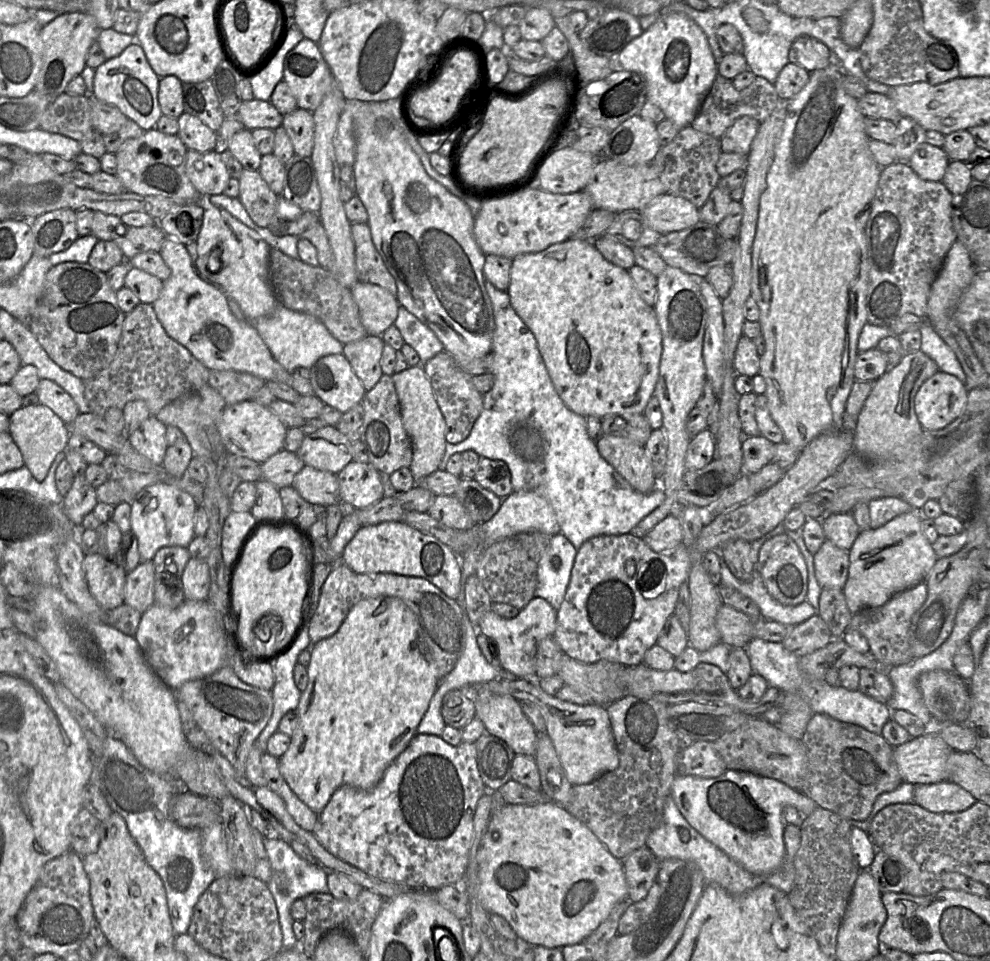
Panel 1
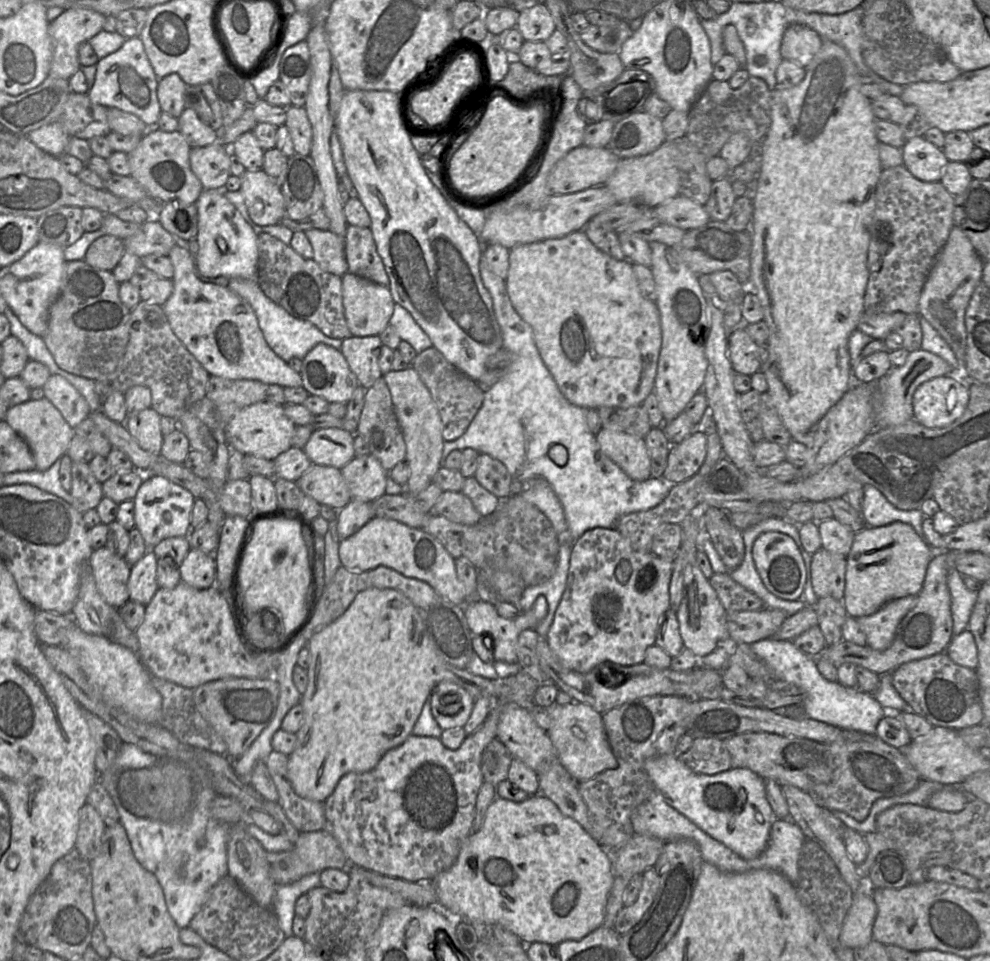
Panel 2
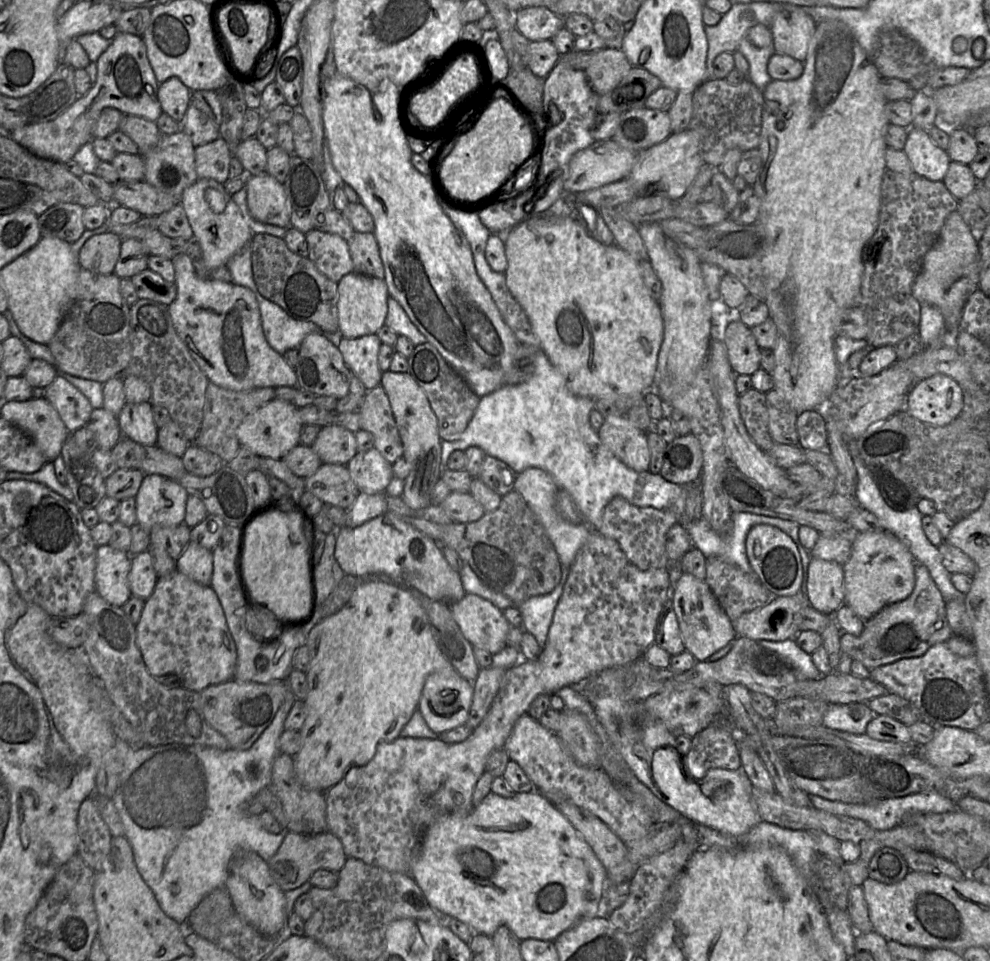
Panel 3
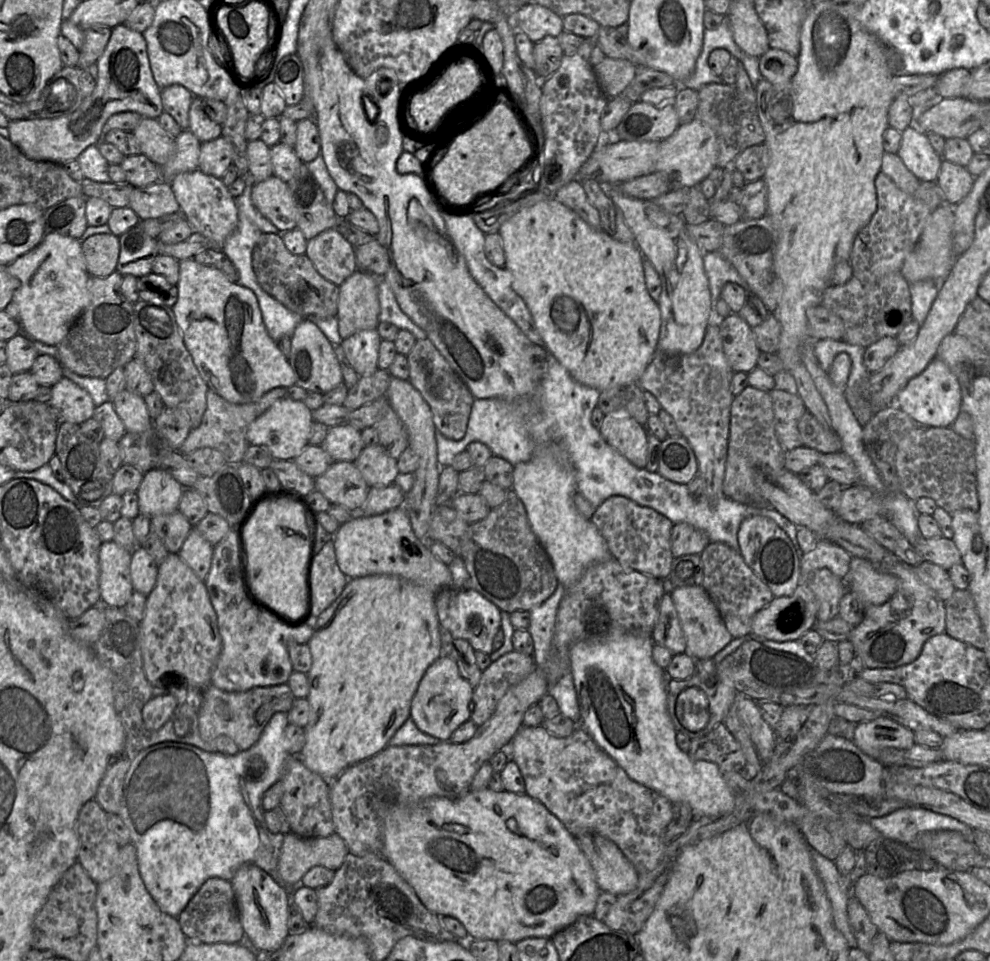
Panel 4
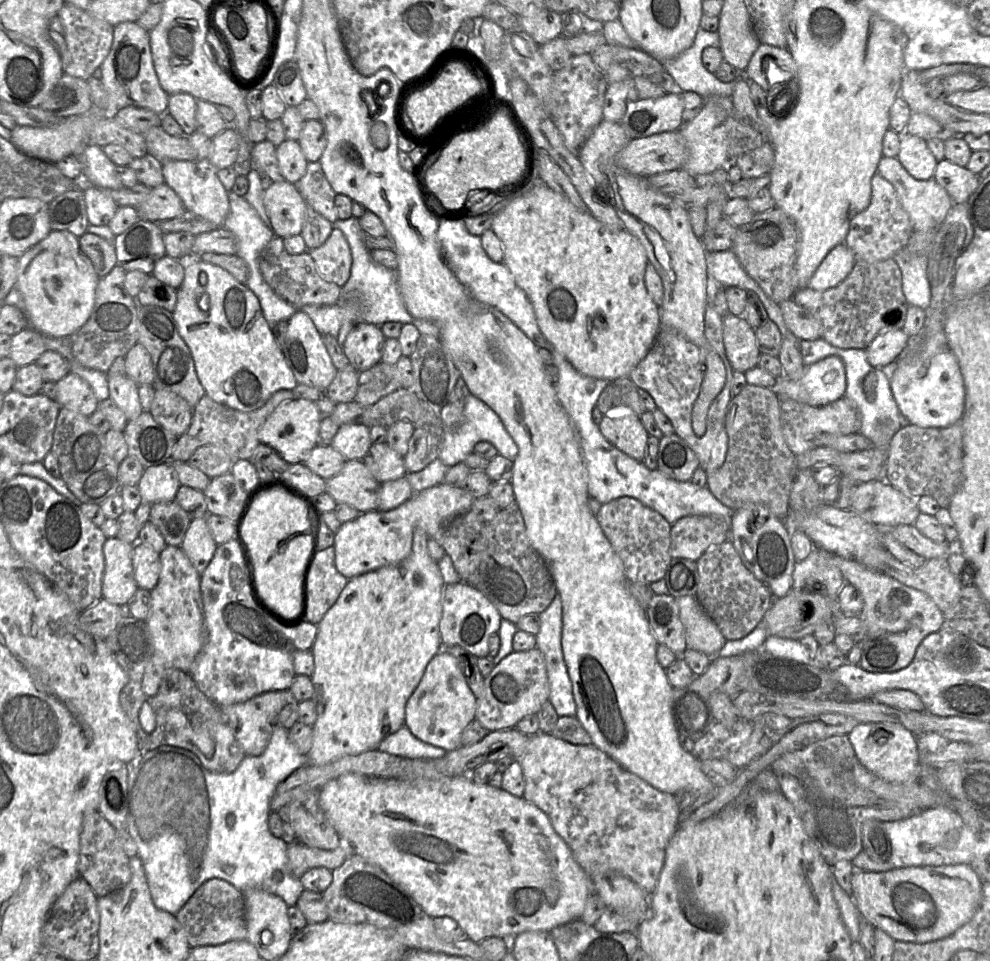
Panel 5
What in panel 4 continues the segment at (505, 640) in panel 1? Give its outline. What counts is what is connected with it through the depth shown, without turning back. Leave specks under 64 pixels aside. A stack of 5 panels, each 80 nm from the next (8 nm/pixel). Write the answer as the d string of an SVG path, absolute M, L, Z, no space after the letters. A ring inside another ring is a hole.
M444 588L436 593L436 613L440 625L447 629L455 638L468 641L474 650L491 655L493 640L501 630L502 611L491 601L473 589Z

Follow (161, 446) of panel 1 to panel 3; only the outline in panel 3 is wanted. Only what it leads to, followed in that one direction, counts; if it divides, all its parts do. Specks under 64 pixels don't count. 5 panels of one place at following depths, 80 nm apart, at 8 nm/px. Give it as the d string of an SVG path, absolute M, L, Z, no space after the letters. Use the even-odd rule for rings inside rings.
M126 402L117 418L122 437L127 437L143 446L157 445L158 428L149 402L137 404Z

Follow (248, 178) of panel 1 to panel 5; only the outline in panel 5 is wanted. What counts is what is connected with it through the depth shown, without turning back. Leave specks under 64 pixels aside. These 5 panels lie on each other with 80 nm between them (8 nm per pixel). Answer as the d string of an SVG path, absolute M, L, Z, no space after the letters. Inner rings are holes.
M287 181L266 183L263 203L276 236L285 239L301 234L308 204L295 185Z

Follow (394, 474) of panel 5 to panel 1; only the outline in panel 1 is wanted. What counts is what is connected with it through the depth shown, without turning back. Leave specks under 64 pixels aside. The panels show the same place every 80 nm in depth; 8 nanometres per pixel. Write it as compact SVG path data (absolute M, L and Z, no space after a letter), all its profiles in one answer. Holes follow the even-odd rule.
M353 460L336 476L345 508L363 509L384 497L382 474L370 463Z

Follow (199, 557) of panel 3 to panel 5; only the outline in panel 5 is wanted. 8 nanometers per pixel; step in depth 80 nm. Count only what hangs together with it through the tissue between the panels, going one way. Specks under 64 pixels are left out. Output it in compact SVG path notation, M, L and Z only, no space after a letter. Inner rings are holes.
M205 517L191 520L179 547L188 557L198 574L201 575L217 548Z

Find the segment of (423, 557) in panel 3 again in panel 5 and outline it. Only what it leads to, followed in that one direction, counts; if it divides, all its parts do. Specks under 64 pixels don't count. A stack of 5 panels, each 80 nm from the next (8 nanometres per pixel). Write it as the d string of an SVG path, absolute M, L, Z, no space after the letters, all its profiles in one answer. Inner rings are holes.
M442 482L415 492L410 499L394 509L359 513L353 520L342 523L334 534L335 567L348 581L382 566L397 564L410 554L415 528L422 528L429 538L441 544L445 526L455 517L467 513L474 499L465 487Z

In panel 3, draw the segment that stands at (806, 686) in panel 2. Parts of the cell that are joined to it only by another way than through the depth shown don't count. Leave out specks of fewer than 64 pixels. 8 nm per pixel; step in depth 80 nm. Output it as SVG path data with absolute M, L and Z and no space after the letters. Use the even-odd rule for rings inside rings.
M795 639L784 641L757 641L762 647L776 653L787 662L802 680L819 680L824 675L816 668L812 656L802 650ZM866 702L830 704L822 724L828 728L852 734L865 734L867 725L878 715Z

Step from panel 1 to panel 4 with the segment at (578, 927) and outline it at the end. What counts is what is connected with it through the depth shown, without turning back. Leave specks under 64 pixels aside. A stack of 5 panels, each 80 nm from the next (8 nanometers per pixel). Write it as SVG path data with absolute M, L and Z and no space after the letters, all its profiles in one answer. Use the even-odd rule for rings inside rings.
M489 787L483 790L470 790L459 799L432 797L416 804L405 804L395 799L383 799L377 803L377 814L382 825L382 849L380 855L415 890L424 906L438 916L451 916L458 919L469 934L470 939L508 940L513 943L528 937L552 938L557 932L572 924L582 915L592 915L599 889L591 864L581 850L577 839L566 829L564 824L551 813L540 801L527 793L518 794L509 791L496 792Z

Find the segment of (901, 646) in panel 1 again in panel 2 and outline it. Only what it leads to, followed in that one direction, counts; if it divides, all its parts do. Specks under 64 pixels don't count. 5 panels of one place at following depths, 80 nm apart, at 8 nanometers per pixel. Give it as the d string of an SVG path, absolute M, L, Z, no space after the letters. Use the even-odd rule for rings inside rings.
M909 595L890 600L875 613L856 618L865 633L867 645L876 650L885 650L892 643L895 631L918 602L918 595Z

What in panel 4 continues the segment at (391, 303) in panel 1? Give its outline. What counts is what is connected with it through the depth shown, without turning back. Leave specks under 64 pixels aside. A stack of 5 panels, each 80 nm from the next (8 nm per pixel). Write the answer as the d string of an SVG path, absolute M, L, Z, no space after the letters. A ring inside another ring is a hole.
M356 270L339 286L336 317L340 337L346 339L361 330L376 329L379 312L378 278Z

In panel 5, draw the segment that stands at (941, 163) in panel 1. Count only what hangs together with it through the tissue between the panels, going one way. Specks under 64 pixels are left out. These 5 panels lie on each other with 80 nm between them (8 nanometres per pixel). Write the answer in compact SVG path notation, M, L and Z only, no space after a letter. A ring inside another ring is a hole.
M909 133L900 134L898 160L907 172L916 179L934 178L937 159L929 149L927 141Z

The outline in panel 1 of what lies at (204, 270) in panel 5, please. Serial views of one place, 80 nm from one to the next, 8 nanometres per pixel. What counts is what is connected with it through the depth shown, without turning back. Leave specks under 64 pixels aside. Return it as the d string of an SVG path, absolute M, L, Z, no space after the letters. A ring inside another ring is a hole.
M167 237L163 242L159 253L170 268L171 274L163 281L162 292L152 306L159 322L168 336L184 346L209 370L249 373L262 378L265 381L279 381L285 383L294 388L301 395L315 395L308 379L288 372L274 359L269 348L256 330L253 322L239 320L231 313L227 296L220 288L209 282L209 280L202 277L197 272L185 244L174 238Z

